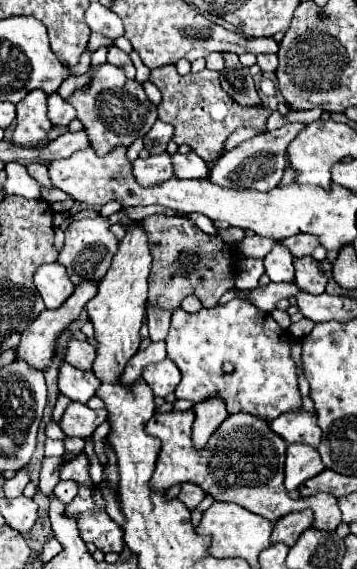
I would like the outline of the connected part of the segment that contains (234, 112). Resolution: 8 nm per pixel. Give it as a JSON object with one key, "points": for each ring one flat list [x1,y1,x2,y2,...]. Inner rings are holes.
{"points":[[162,65,158,69,152,69,150,83,154,83,162,93,162,103,158,105,158,117,164,123,174,125,174,137,172,141,178,145,188,145,192,151,202,157,206,163,216,161,224,141,228,135,238,127,254,127,262,129,266,127,266,121,272,113,272,109,258,105,258,107,242,107,238,105,222,87,220,77,216,71,202,69,200,73,188,73,180,75,176,71,176,65]]}

